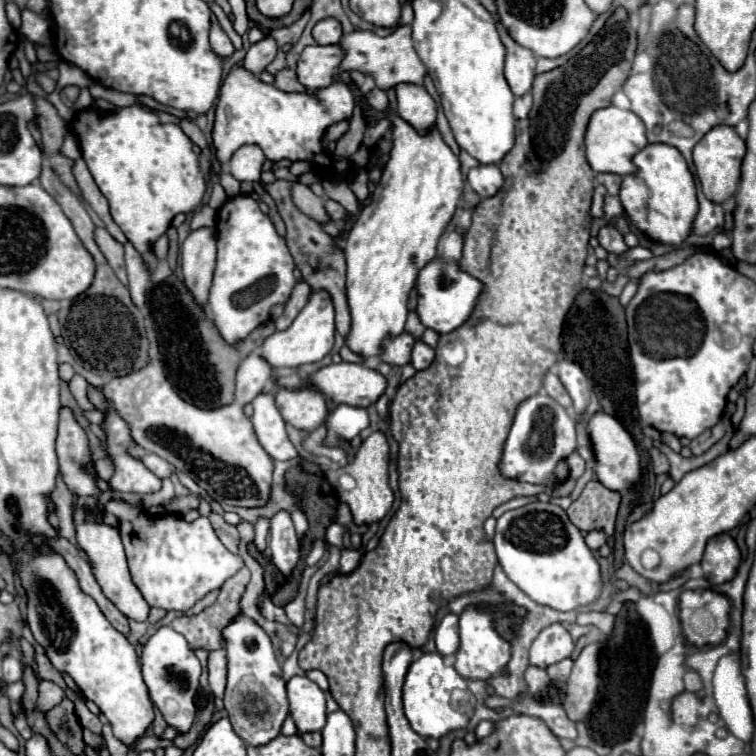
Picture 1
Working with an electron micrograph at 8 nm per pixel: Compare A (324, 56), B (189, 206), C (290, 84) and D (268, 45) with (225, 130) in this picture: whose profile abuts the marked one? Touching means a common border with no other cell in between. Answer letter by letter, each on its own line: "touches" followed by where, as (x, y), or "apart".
A: touches (320, 88)
B: apart
C: touches (285, 90)
D: touches (248, 70)

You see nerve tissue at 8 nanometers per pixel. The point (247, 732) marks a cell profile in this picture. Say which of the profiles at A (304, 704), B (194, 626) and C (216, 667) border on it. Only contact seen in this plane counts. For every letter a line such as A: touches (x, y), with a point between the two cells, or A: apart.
A: touches (287, 698)
B: touches (224, 628)
C: touches (227, 671)

